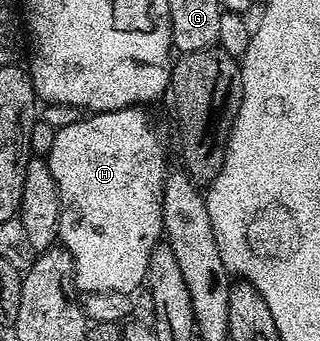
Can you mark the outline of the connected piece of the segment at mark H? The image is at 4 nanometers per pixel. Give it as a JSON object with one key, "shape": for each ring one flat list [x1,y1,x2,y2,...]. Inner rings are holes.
{"shape":[[135,106,133,108,121,108,111,112,96,112,83,115,82,119,72,122,68,126,57,129,52,138,52,150,45,157,45,162,52,170,52,178,56,178,58,187,58,201,62,209,58,219,58,240,61,247,70,252,74,263,74,282,83,293,87,292,125,292,134,294,146,283,146,271,148,262,152,258,152,250,163,239,162,230,162,195,168,175,166,168,166,148,162,145,162,136,154,129,150,116,145,107]]}

